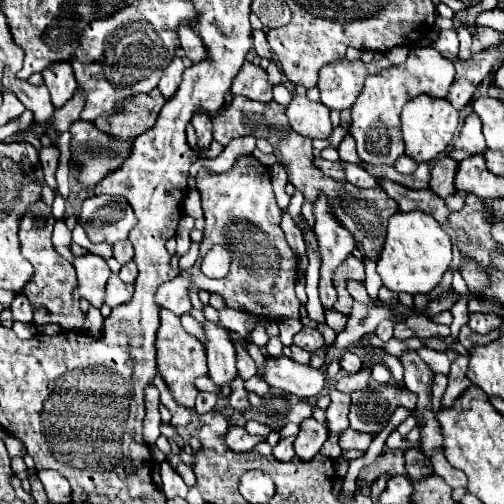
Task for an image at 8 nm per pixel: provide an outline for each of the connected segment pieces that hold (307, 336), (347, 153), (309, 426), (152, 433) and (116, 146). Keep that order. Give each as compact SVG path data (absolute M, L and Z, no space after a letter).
M307 325L293 337L293 341L295 341L295 345L299 345L305 351L315 351L325 345L323 335L315 327L307 327Z
M345 135L343 137L343 141L341 141L341 145L339 145L339 157L343 159L343 161L347 161L347 163L353 163L353 165L361 165L363 161L359 159L359 155L357 155L357 151L355 151L355 140L351 135Z
M309 417L299 425L299 435L295 439L295 455L301 461L311 461L327 441L329 431L323 423Z
M149 385L145 389L145 419L143 419L143 437L149 445L155 443L155 439L161 435L159 433L159 391Z
M77 121L69 129L73 139L71 139L71 161L81 167L81 183L85 185L97 185L101 177L105 177L109 171L117 169L121 165L121 159L125 159L125 151L129 151L131 143L117 141L103 131L99 131L91 121Z

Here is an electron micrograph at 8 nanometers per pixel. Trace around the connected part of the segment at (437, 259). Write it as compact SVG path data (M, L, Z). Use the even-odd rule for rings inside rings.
M397 211L387 225L387 237L379 255L377 273L395 293L431 293L451 263L451 239L447 231L423 211Z

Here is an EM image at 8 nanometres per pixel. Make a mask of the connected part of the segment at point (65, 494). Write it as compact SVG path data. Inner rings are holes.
M45 469L45 471L39 471L37 477L41 479L51 503L69 503L71 501L69 481L65 481L65 477L61 477L57 471Z

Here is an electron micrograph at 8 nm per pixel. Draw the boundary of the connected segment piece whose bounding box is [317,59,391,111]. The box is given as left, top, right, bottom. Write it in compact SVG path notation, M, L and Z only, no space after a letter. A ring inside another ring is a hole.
M339 59L329 65L325 65L319 71L319 91L321 91L321 103L329 109L351 109L355 99L359 97L363 83L367 77L381 73L383 69L389 69L391 63L387 59L381 59L379 63L363 63L361 59L349 61Z

